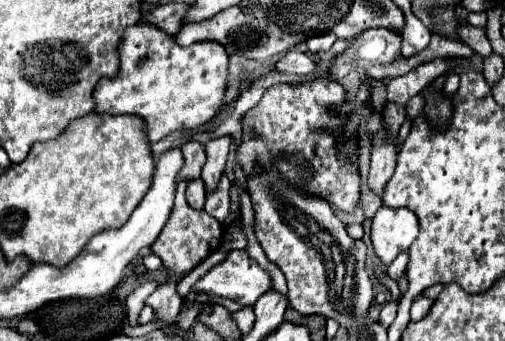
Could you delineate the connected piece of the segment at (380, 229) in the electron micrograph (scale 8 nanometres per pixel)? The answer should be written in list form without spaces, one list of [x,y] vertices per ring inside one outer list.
[[[379,207],[371,219],[371,243],[375,255],[391,265],[393,259],[405,251],[419,235],[419,221],[409,209]]]

